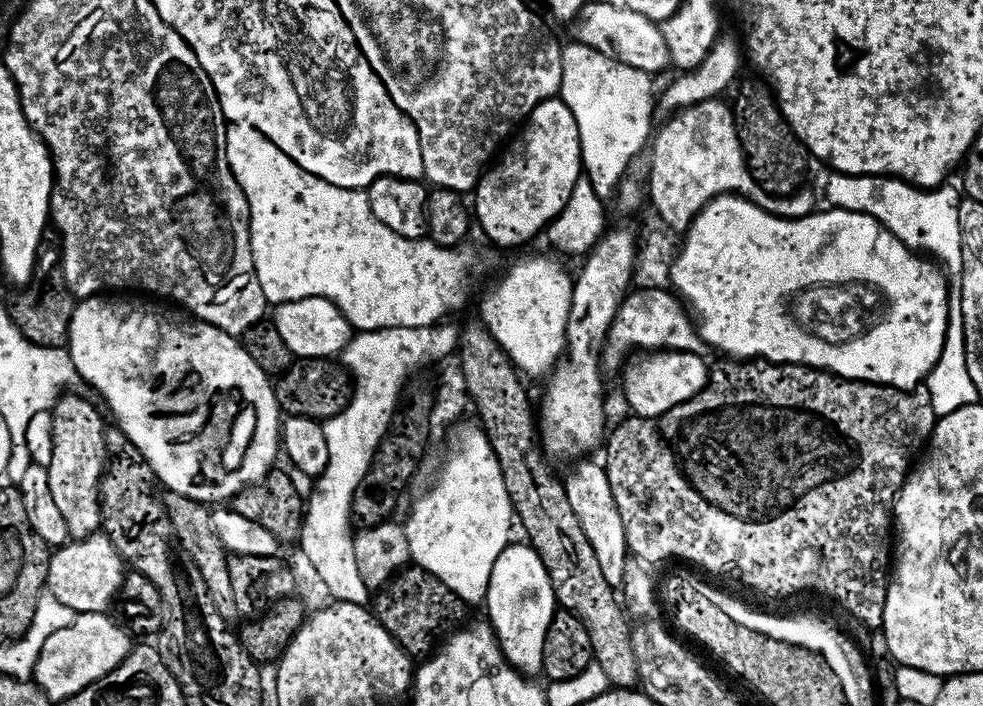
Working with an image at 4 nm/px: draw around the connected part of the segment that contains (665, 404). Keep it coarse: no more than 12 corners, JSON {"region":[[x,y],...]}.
{"region":[[664,350],[622,374],[633,415],[657,419],[705,387],[699,353]]}

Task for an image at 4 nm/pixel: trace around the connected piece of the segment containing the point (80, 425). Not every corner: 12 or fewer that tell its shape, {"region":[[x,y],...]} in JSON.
{"region":[[84,396],[50,409],[46,482],[69,530],[101,527],[106,424]]}

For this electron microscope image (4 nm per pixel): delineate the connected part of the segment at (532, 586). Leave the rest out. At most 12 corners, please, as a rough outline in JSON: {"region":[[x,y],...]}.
{"region":[[509,542],[490,570],[487,623],[525,674],[544,667],[556,595],[542,558]]}

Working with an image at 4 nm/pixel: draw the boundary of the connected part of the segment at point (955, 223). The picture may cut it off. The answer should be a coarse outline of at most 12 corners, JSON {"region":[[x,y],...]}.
{"region":[[894,176],[825,182],[831,207],[870,214],[906,247],[964,270],[962,196]]}

